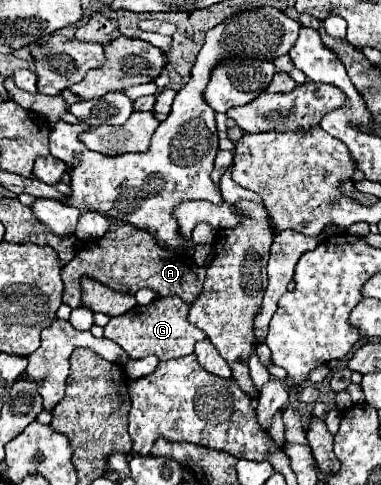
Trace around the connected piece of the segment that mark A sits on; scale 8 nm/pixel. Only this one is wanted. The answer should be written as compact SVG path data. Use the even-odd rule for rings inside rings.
M112 223L102 239L88 241L78 249L76 257L68 263L68 267L62 269L60 277L64 281L64 293L62 303L76 309L80 307L80 277L88 275L100 281L102 285L108 285L114 291L134 295L138 289L148 287L158 293L158 297L176 295L184 299L186 303L192 303L204 285L206 267L198 267L186 257L186 253L168 251L156 245L156 241L150 237L150 233L142 233L140 229L134 229L126 223Z

